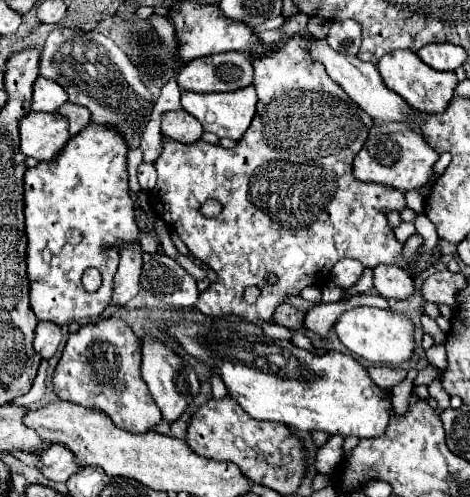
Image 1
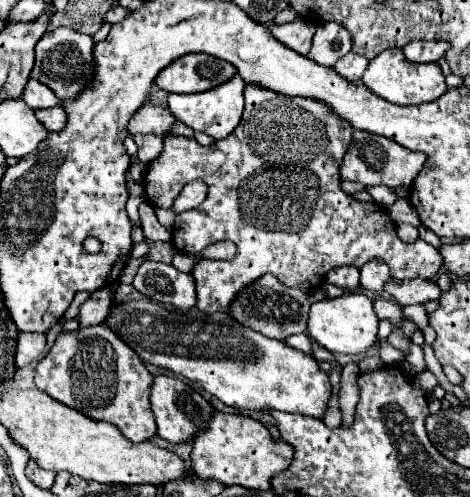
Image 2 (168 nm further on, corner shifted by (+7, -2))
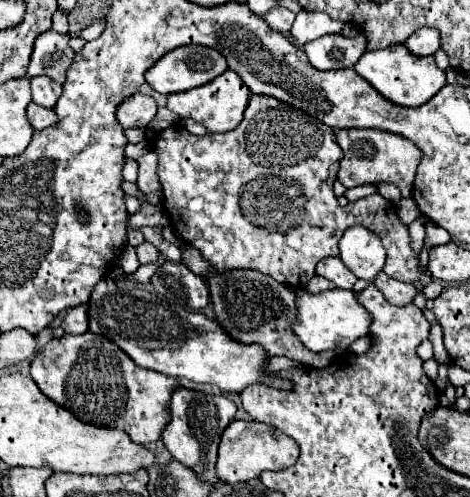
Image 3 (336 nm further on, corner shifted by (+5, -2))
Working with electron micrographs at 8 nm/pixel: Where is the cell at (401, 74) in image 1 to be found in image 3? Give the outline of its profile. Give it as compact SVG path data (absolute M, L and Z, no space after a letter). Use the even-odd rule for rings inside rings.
M402 43L390 45L386 49L366 51L362 59L354 65L354 71L362 79L366 79L384 99L400 107L424 105L428 99L432 99L436 91L440 91L446 85L446 73L436 67L434 57L416 57Z

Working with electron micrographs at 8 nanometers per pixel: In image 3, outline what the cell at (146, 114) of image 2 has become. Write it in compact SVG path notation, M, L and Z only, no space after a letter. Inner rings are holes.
M134 93L116 107L116 119L124 129L146 127L156 115L156 101L148 95Z

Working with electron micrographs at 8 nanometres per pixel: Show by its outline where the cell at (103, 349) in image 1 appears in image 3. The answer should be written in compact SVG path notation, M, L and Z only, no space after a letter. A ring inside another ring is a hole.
M90 331L82 335L64 335L46 343L44 349L36 353L30 375L50 401L68 409L80 421L122 429L138 445L160 439L170 421L170 397L180 387L180 379L136 367L136 363L130 363L130 357L114 347L110 339L102 339Z

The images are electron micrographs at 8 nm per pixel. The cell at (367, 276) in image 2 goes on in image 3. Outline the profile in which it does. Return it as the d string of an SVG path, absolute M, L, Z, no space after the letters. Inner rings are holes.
M362 225L350 227L342 235L338 249L340 249L342 263L356 277L366 279L368 283L372 283L374 275L378 275L378 271L382 271L382 267L384 267L386 253L384 253L384 247L382 247L378 235Z

